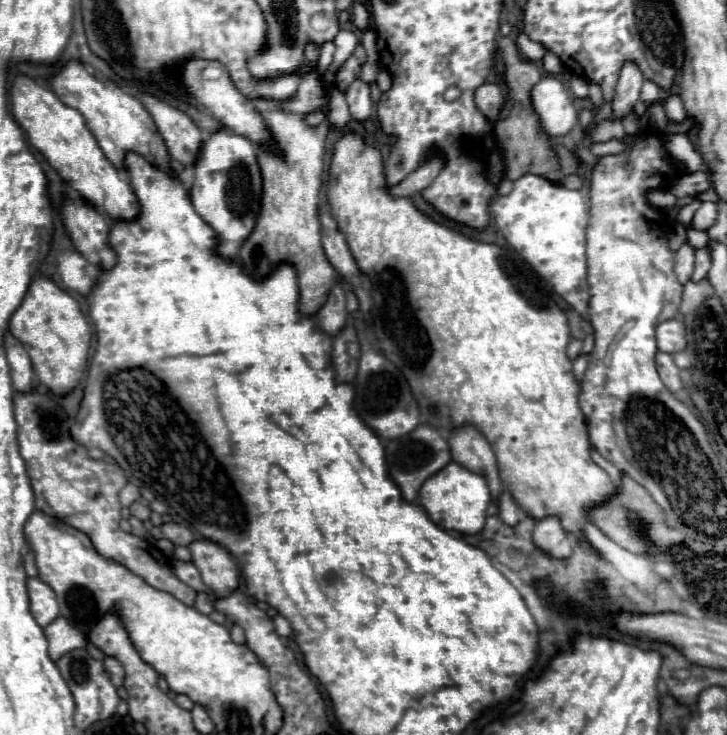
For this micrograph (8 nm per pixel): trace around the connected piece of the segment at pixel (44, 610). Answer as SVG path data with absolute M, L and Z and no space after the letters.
M39 578L27 580L27 592L29 592L29 606L33 618L41 628L45 628L59 616L59 604L55 592Z

